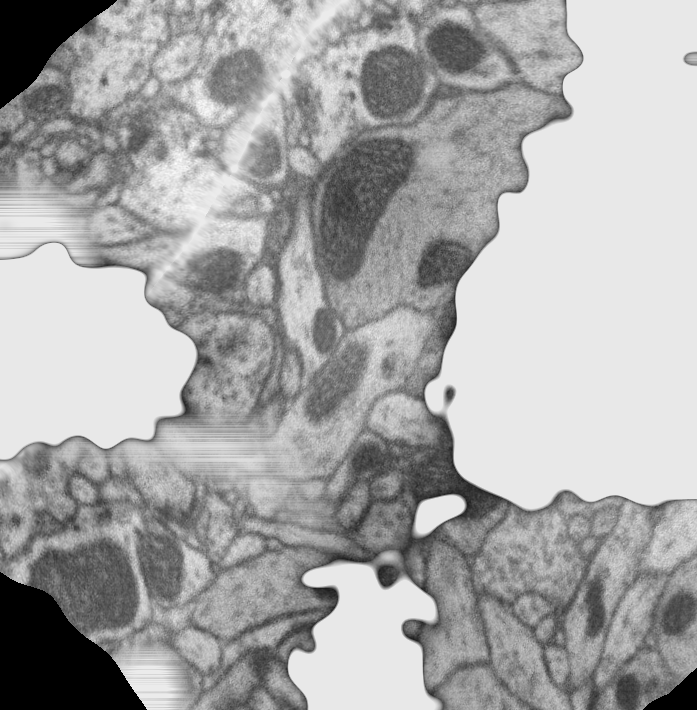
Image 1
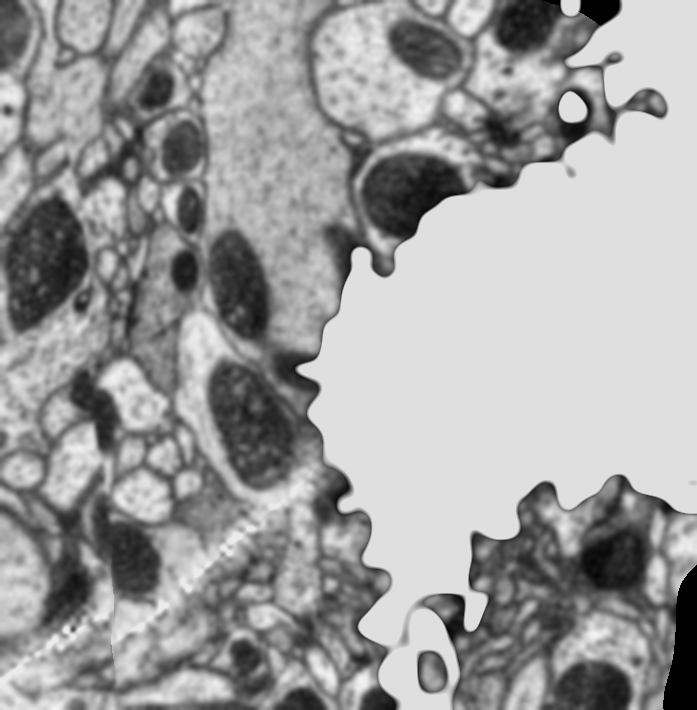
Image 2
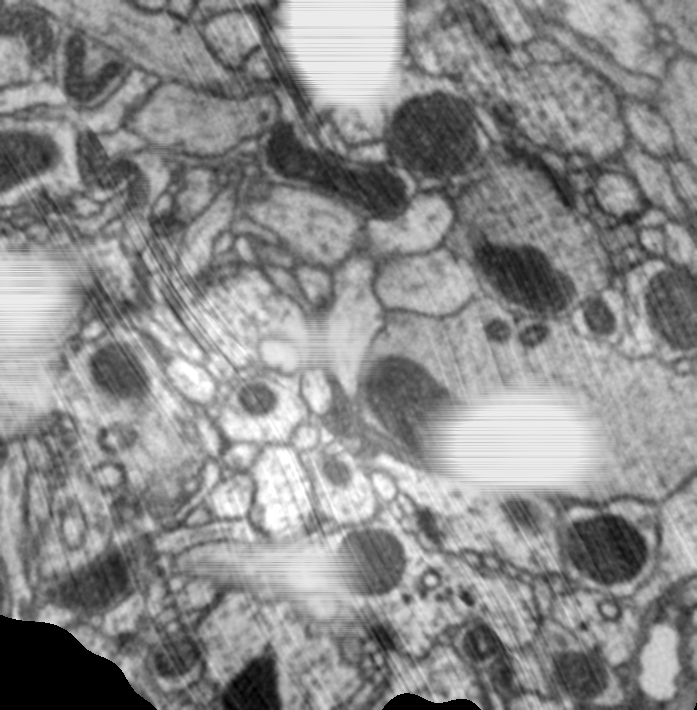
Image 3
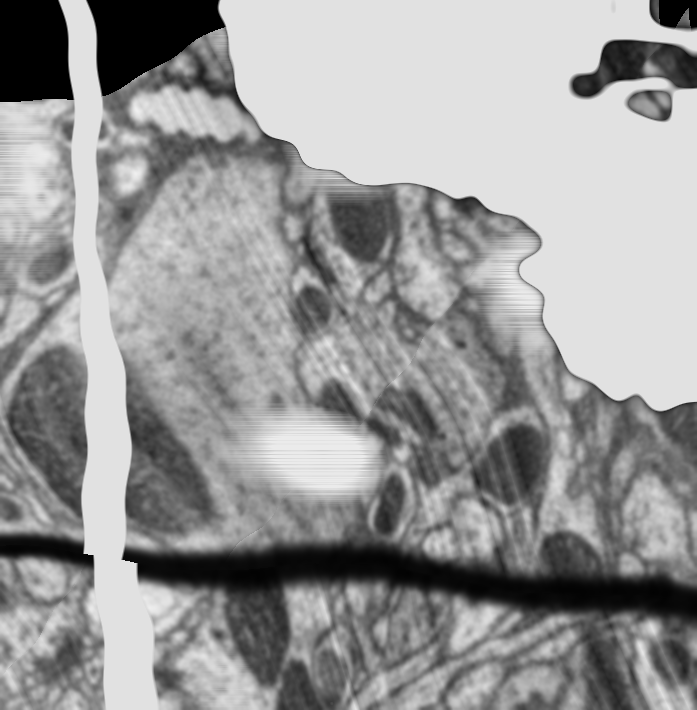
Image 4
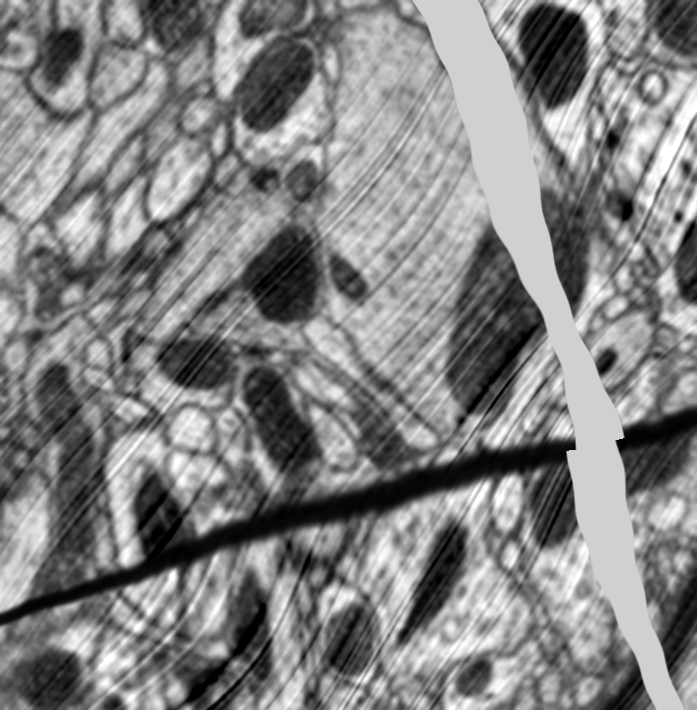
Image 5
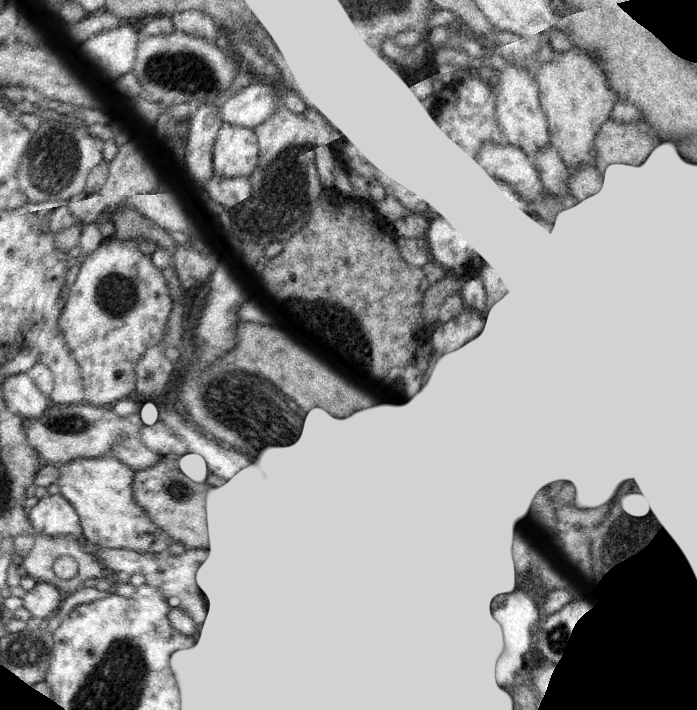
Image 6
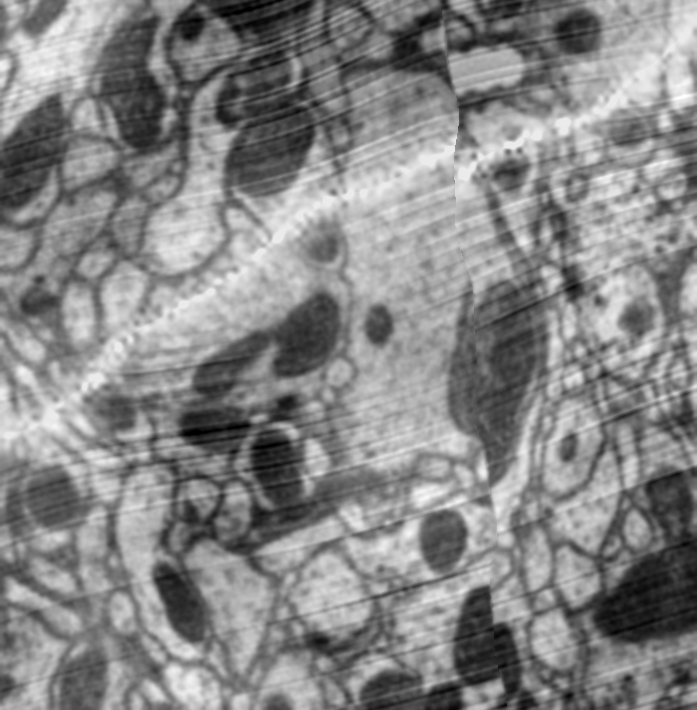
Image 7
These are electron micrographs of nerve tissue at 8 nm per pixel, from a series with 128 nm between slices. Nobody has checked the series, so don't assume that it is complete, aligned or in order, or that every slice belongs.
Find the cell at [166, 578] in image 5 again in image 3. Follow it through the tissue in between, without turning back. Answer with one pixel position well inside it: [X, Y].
[232, 35]

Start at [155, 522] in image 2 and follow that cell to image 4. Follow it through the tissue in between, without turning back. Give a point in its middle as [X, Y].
[441, 546]

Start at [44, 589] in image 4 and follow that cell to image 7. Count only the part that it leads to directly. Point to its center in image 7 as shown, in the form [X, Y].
[577, 578]

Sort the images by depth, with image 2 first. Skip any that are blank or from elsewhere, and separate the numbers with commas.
2, 1, 3, 6, 5, 7, 4

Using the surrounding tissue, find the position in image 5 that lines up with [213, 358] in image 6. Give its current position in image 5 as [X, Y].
[449, 408]

